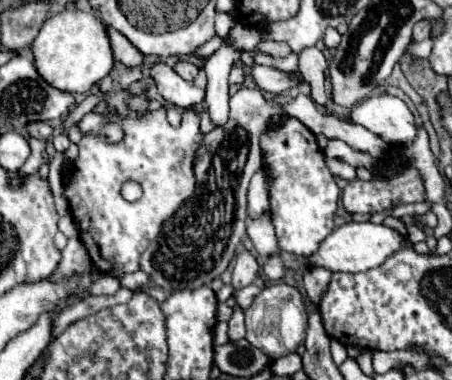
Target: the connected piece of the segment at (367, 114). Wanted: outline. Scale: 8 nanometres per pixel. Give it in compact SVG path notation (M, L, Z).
M394 95L370 97L362 105L352 107L350 121L366 127L382 137L388 145L408 147L416 139L416 123L408 105Z

